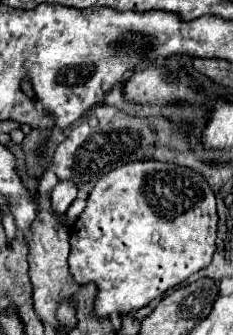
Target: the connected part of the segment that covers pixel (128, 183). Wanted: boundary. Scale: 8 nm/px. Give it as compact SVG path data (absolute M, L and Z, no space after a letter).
M161 161L127 163L97 181L85 211L71 227L69 269L79 285L97 285L97 317L111 317L113 313L125 317L207 267L215 253L215 237L217 203L211 187L199 173Z

